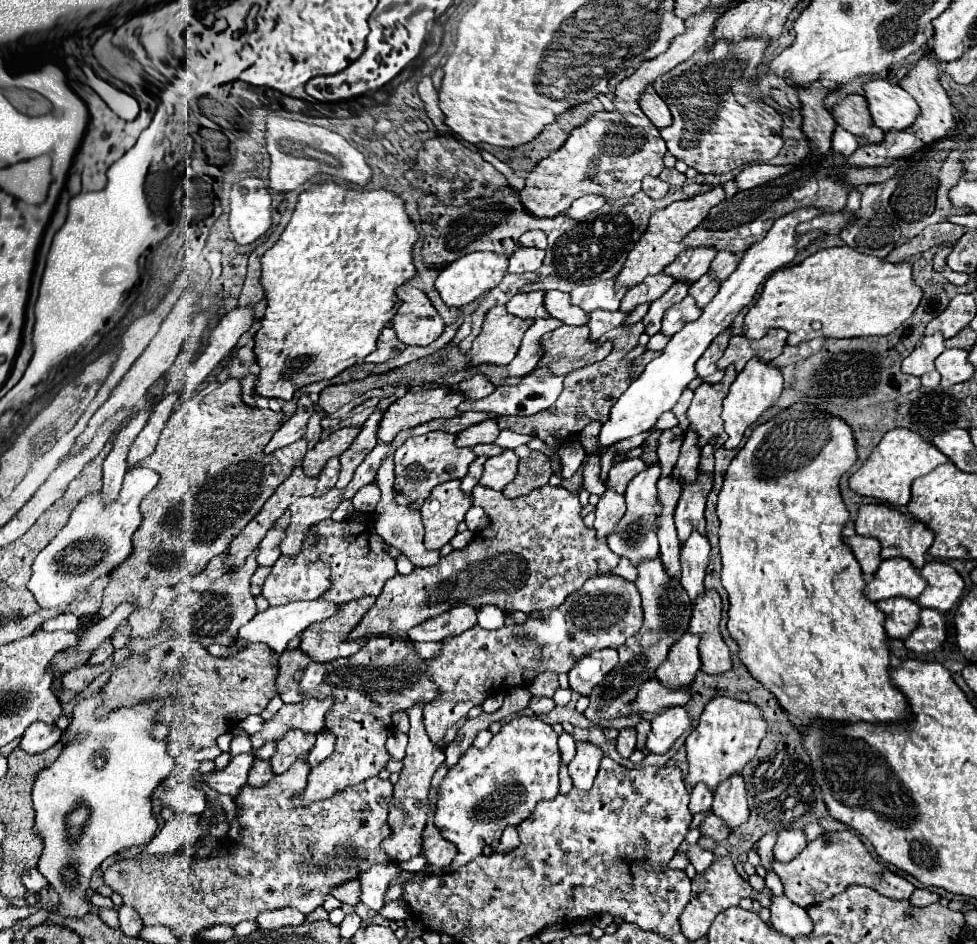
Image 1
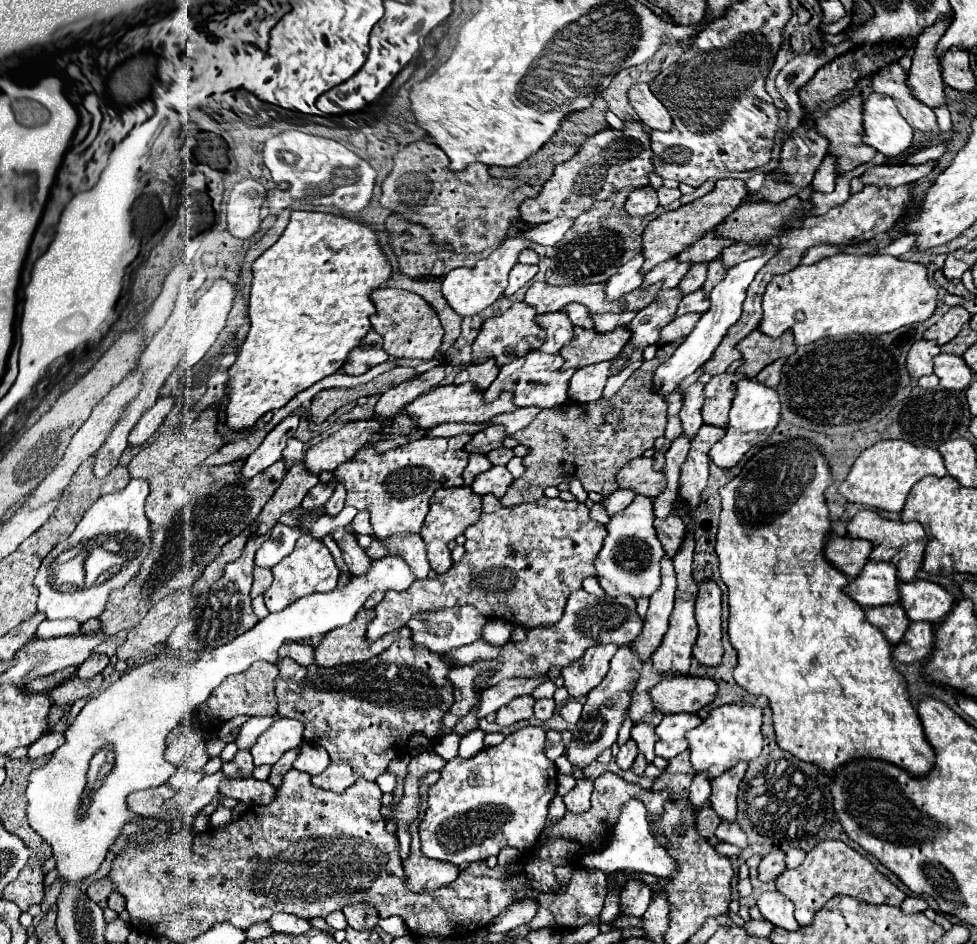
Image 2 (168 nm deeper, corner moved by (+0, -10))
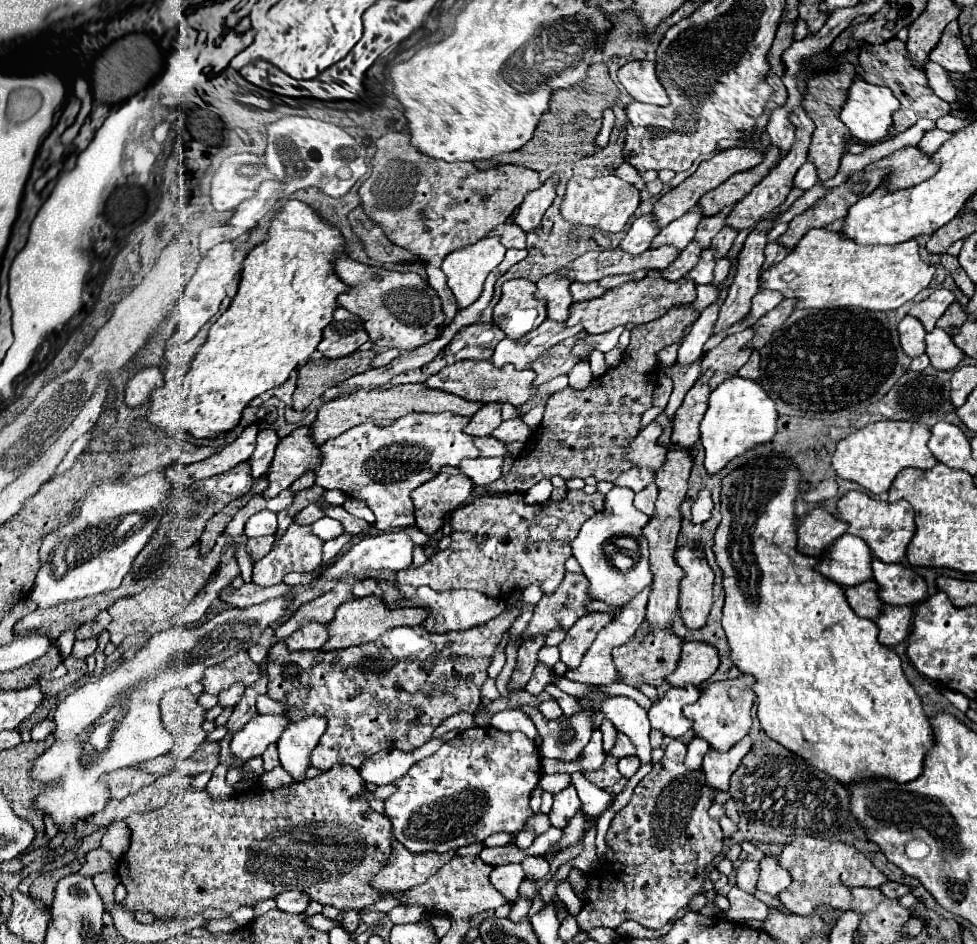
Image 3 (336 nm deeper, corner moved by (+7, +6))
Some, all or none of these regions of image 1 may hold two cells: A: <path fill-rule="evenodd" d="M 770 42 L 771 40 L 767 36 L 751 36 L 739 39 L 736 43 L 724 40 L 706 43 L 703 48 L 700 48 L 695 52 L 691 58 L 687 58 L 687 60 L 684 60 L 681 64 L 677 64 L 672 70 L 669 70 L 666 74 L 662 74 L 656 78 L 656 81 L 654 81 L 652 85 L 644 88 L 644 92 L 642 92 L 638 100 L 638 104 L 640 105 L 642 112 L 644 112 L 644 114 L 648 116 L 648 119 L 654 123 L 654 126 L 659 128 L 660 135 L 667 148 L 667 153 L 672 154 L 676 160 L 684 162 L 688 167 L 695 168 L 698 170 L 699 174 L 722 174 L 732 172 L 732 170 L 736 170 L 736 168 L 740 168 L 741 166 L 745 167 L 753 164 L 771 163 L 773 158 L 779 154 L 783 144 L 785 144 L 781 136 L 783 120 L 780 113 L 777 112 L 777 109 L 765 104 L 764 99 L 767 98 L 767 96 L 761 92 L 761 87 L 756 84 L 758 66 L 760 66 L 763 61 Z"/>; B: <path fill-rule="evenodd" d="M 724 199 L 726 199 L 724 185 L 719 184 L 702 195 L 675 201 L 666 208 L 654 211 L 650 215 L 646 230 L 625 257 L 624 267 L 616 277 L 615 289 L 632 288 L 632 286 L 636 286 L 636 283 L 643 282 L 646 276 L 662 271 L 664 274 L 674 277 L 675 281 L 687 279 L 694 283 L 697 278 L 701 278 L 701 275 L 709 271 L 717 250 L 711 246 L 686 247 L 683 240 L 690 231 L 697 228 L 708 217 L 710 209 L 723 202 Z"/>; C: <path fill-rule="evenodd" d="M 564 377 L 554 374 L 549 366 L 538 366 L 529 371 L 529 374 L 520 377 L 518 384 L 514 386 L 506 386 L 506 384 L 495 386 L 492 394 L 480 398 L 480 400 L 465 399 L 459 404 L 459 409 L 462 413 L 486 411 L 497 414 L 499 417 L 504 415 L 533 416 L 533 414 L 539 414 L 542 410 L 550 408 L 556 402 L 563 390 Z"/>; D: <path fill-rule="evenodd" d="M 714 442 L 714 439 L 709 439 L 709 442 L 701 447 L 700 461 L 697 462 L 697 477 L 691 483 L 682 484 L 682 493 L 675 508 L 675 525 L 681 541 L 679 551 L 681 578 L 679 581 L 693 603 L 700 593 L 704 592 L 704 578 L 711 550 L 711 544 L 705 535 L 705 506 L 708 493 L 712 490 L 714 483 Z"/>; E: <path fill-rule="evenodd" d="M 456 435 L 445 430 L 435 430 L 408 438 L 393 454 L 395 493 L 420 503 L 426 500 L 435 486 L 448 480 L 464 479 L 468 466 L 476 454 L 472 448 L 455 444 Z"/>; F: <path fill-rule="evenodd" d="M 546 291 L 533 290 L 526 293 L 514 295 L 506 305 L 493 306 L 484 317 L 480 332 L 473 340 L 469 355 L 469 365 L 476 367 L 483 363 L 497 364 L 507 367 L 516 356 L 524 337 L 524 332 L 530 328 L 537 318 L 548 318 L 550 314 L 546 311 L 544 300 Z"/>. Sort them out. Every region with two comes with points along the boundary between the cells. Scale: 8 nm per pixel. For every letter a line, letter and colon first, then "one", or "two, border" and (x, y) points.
A: two, border (651, 85), (672, 116), (671, 122), (659, 129)
B: two, border (687, 247), (675, 258), (663, 271)
C: one
D: two, border (704, 535), (695, 528), (681, 542)
E: one
F: two, border (505, 305), (511, 313), (520, 317), (529, 317), (533, 320)

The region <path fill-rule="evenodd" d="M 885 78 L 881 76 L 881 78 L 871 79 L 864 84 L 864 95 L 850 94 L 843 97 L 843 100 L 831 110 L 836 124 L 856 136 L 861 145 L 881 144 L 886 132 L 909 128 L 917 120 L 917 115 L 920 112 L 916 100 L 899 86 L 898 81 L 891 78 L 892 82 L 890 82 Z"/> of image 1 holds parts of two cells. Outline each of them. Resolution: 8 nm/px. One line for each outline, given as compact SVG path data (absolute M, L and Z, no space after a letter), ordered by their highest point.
M881 76L866 82L864 99L874 124L885 133L890 130L905 130L917 120L920 112L916 100L891 78Z
M850 94L843 97L843 100L832 108L831 115L836 124L856 136L861 145L881 144L885 138L885 132L872 120L864 95Z

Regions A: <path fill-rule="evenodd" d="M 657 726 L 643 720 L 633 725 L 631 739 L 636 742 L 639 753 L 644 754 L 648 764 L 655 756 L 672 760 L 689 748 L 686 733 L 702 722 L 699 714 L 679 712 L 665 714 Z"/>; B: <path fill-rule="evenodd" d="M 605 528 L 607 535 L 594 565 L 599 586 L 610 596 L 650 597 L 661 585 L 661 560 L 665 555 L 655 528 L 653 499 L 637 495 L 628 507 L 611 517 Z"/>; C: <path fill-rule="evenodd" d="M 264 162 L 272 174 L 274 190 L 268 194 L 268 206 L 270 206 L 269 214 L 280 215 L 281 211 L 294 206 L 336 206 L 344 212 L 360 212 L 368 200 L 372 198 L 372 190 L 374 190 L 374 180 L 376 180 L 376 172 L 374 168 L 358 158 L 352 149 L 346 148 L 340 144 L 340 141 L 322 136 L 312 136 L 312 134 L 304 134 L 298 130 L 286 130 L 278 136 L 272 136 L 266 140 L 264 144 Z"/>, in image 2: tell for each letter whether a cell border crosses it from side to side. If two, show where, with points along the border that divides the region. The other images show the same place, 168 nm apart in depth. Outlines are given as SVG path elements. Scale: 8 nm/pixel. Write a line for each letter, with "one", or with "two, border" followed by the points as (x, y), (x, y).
A: two, border (655, 726), (655, 741), (655, 755)
B: one
C: one

